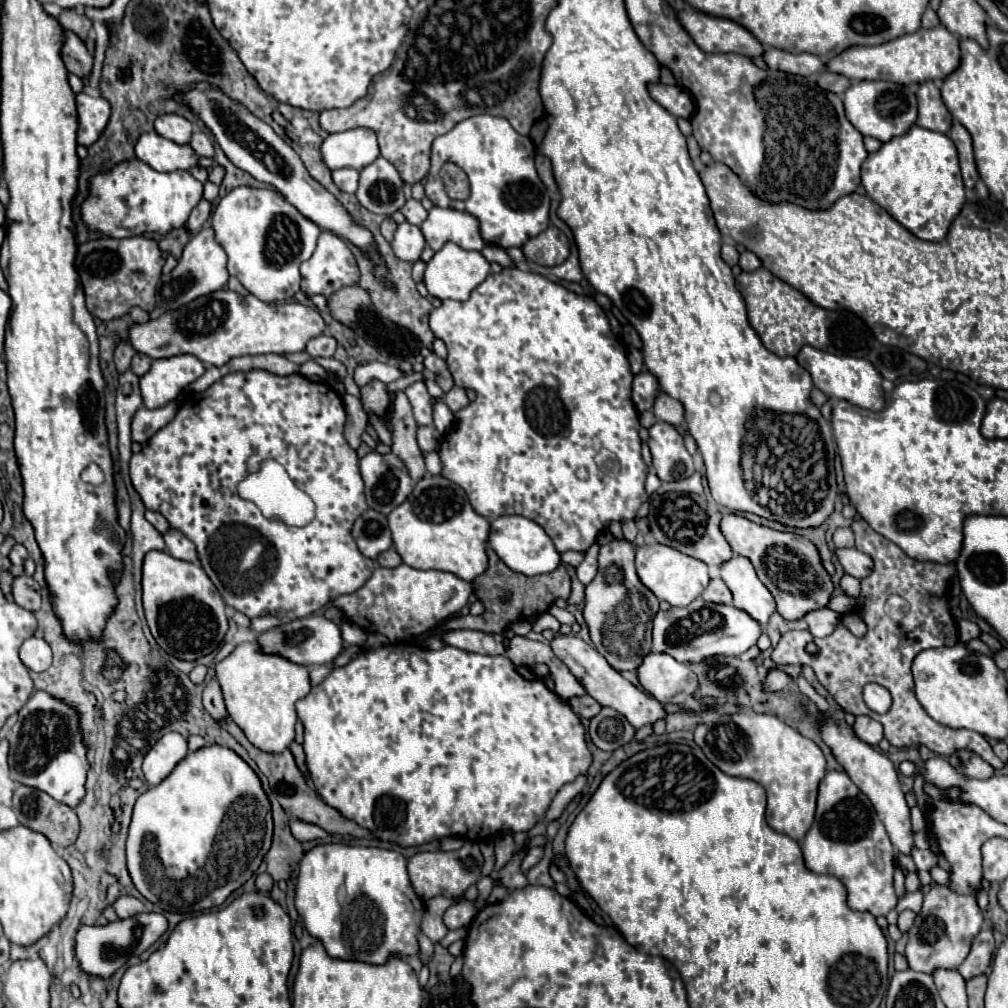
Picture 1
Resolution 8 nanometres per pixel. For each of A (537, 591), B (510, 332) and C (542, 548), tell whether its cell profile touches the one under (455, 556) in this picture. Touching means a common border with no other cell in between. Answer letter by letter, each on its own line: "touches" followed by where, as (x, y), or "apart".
A: touches (486, 566)
B: touches (466, 496)
C: touches (488, 533)

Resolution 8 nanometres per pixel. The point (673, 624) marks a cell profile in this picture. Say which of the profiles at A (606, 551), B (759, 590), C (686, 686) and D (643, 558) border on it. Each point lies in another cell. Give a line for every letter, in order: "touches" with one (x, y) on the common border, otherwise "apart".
A: touches (651, 629)
B: touches (747, 614)
C: touches (672, 656)
D: touches (688, 604)

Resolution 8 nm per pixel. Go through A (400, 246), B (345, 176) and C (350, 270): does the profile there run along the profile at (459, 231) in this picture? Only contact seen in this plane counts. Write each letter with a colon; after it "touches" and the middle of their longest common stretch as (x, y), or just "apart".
A: touches (422, 235)
B: apart
C: apart

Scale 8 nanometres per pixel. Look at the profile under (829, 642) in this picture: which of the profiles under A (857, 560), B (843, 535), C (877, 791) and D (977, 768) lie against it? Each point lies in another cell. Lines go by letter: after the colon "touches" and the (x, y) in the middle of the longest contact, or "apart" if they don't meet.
A: touches (866, 555)
B: touches (853, 535)
C: touches (844, 711)
D: touches (976, 755)

